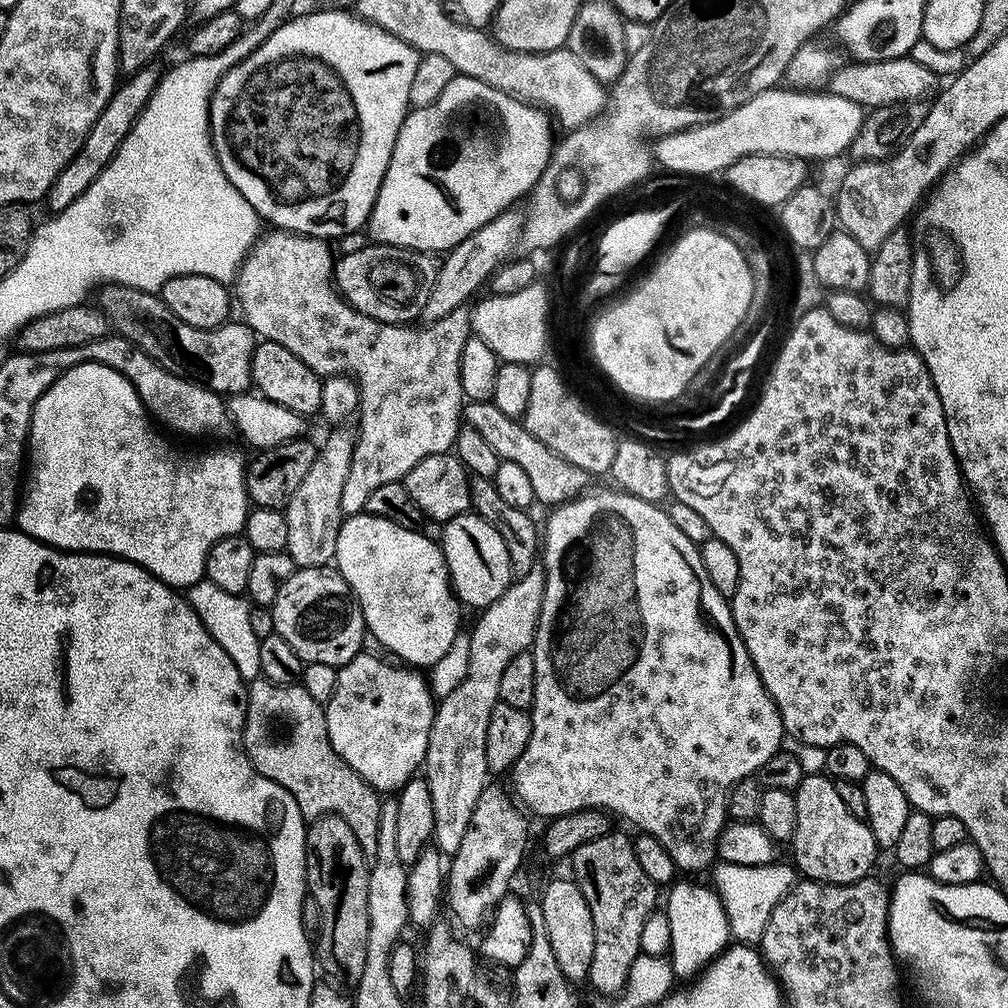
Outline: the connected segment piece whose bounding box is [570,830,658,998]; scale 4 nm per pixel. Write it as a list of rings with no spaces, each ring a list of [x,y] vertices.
[[[613,830],[602,838],[594,838],[594,842],[578,846],[570,857],[571,875],[582,890],[594,918],[594,962],[590,962],[587,983],[593,984],[597,993],[609,998],[624,989],[630,966],[634,966],[634,958],[641,954],[642,926],[646,926],[646,918],[658,908],[658,885],[642,874],[632,842],[631,835],[623,836],[619,830]]]

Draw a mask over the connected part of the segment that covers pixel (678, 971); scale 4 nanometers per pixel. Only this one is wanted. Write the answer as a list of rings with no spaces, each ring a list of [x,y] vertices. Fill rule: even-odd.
[[[676,882],[667,889],[666,911],[670,922],[670,959],[672,969],[678,978],[703,973],[704,969],[729,947],[730,929],[728,915],[722,906],[720,896],[704,884],[680,884]]]

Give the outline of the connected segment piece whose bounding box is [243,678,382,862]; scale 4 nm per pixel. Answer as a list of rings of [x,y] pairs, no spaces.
[[[261,678],[251,681],[247,689],[244,749],[258,774],[279,782],[298,802],[305,821],[331,812],[346,818],[350,830],[354,830],[354,838],[358,838],[358,846],[362,846],[362,854],[373,861],[378,851],[382,796],[334,750],[324,717],[325,705],[315,701],[301,683],[273,684]]]

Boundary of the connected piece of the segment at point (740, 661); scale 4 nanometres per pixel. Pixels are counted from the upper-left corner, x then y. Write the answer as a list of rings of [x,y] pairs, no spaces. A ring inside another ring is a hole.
[[[611,487],[604,488],[601,492],[585,491],[576,497],[575,500],[567,500],[565,504],[555,505],[551,509],[552,513],[548,516],[548,532],[546,528],[546,556],[548,552],[548,564],[546,563],[546,628],[548,624],[548,724],[533,723],[532,733],[530,734],[530,742],[526,742],[526,750],[522,750],[522,758],[518,758],[518,762],[510,769],[510,777],[512,776],[511,791],[514,793],[515,799],[533,817],[544,816],[543,818],[551,818],[554,816],[569,816],[575,812],[581,812],[587,808],[598,808],[602,812],[611,814],[613,817],[621,816],[624,820],[629,820],[634,827],[643,835],[658,838],[658,842],[662,842],[662,846],[666,846],[666,854],[670,854],[670,858],[674,858],[677,869],[681,873],[684,872],[704,872],[717,863],[716,841],[719,840],[725,824],[729,823],[728,815],[728,792],[736,785],[739,780],[747,780],[755,777],[762,766],[766,766],[768,759],[778,751],[781,751],[785,738],[784,723],[780,717],[780,712],[776,709],[776,703],[770,698],[770,694],[762,686],[762,678],[758,674],[758,670],[754,666],[754,662],[750,658],[750,654],[746,650],[746,642],[742,642],[742,634],[738,634],[738,626],[734,626],[734,618],[732,617],[732,605],[729,597],[718,594],[718,589],[714,587],[714,582],[710,582],[710,577],[706,575],[706,566],[702,566],[702,554],[700,549],[694,542],[690,542],[690,538],[686,538],[686,534],[678,531],[678,526],[674,526],[674,522],[670,522],[667,511],[660,504],[651,504],[642,498],[634,498],[628,492],[613,490]]]

